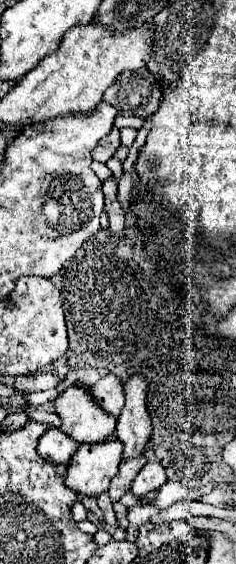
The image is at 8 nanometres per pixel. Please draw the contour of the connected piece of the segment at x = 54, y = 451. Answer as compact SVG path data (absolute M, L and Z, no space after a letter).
M49 427L43 437L39 439L37 445L37 453L47 459L49 463L61 463L67 465L73 457L73 453L77 451L77 443L73 443L73 437L65 437L65 433L61 433L61 429L57 427Z

